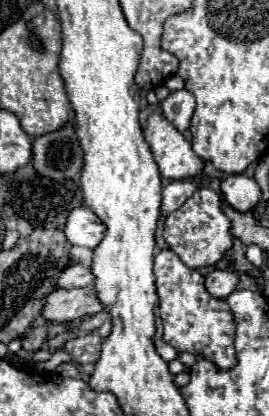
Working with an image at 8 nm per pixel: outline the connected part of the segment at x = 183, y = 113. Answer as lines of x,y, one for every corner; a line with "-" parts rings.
186,88
172,92
164,102
160,102
160,106
162,106
164,116
168,118
168,122
172,122
172,126
176,130
180,130
180,132
188,130
194,108
196,108
196,100
194,100
192,92
188,92

